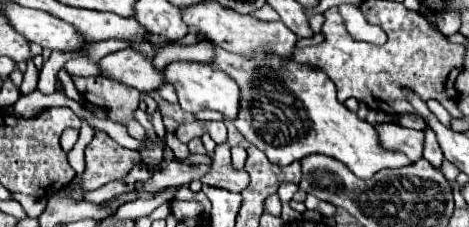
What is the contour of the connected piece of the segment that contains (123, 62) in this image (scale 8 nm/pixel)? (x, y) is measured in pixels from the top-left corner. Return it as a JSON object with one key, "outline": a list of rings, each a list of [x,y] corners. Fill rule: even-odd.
{"outline":[[[125,48],[101,58],[105,78],[113,78],[123,84],[131,84],[139,92],[155,92],[167,84],[165,68],[155,68],[151,58],[145,58],[139,50]]]}

